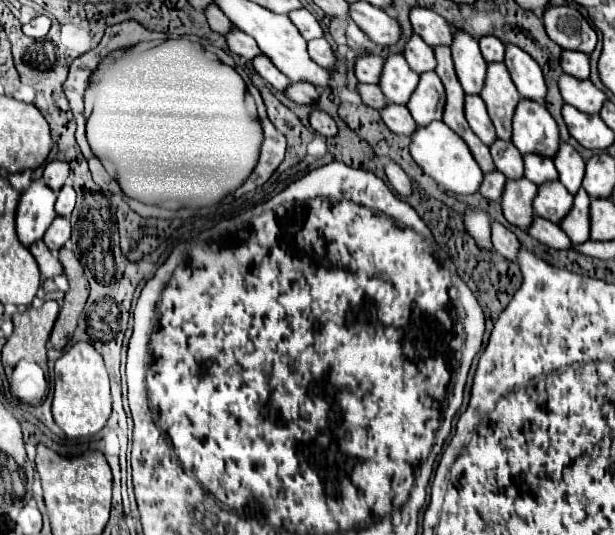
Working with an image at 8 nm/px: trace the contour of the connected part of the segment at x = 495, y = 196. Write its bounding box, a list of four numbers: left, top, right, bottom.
[480,171,506,201]

